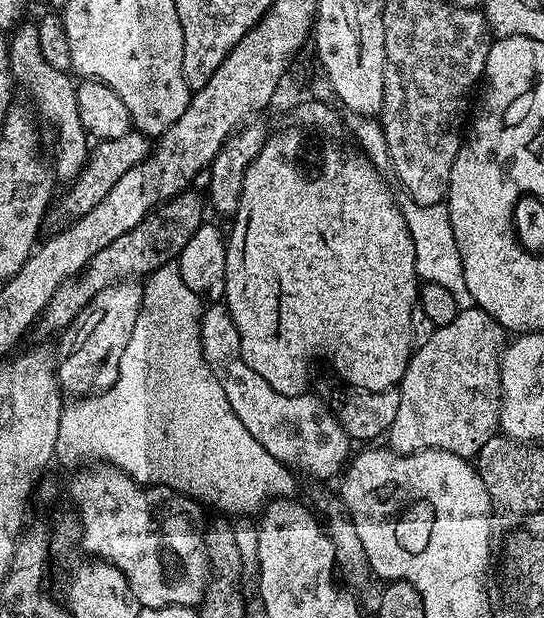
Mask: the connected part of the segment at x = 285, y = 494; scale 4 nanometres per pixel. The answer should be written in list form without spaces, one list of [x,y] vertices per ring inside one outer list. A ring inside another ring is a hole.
[[[166,262],[164,266],[154,270],[143,286],[143,299],[137,316],[137,324],[133,324],[133,336],[129,340],[129,344],[125,344],[125,352],[121,356],[117,380],[103,394],[83,396],[78,400],[68,401],[64,405],[57,428],[55,458],[63,462],[80,461],[79,463],[82,463],[84,460],[105,462],[108,466],[116,466],[119,470],[124,470],[134,482],[142,482],[144,486],[167,486],[171,490],[186,494],[188,498],[200,504],[208,502],[209,505],[216,506],[219,509],[216,511],[223,516],[255,513],[258,515],[268,502],[277,498],[291,498],[294,495],[295,480],[293,477],[295,476],[282,462],[269,456],[269,452],[265,452],[265,448],[261,448],[261,444],[257,444],[257,440],[253,440],[249,428],[245,428],[245,424],[241,424],[241,420],[237,420],[237,412],[233,412],[233,407],[225,396],[225,388],[221,388],[221,383],[218,382],[217,376],[213,376],[203,355],[201,336],[199,335],[200,317],[201,299],[191,291],[189,284],[185,284],[185,280],[181,280],[178,265],[175,262]]]

